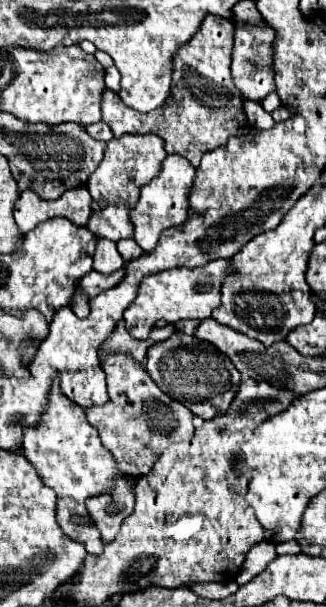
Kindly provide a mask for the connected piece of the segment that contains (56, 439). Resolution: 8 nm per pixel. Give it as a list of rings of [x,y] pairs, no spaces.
[[[54,380],[50,388],[46,412],[42,412],[40,422],[36,426],[24,428],[22,448],[24,448],[26,460],[34,464],[44,484],[48,484],[58,496],[56,518],[62,532],[72,536],[72,540],[84,544],[88,554],[102,554],[104,544],[94,522],[90,520],[88,524],[82,525],[73,522],[72,519],[89,517],[85,509],[86,498],[112,492],[116,488],[116,480],[126,480],[130,486],[136,486],[136,480],[118,468],[118,462],[112,456],[112,452],[102,446],[100,434],[96,432],[96,428],[88,424],[84,408],[80,408],[78,404],[72,404],[72,400],[62,394],[60,380]]]

